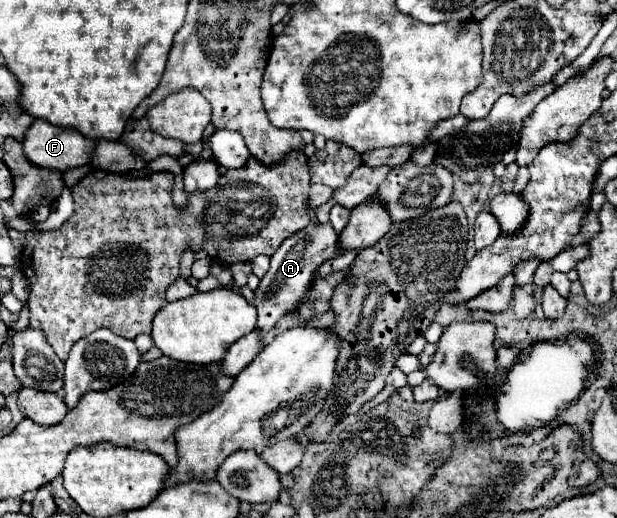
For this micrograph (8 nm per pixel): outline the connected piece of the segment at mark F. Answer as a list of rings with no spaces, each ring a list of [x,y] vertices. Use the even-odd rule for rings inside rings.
[[[34,119],[30,129],[26,131],[26,137],[22,141],[26,159],[32,165],[40,165],[44,169],[58,169],[58,171],[66,171],[72,167],[82,167],[88,163],[90,153],[94,149],[96,141],[90,141],[86,137],[82,137],[78,131],[74,129],[66,129],[66,127],[56,127],[44,119]]]

